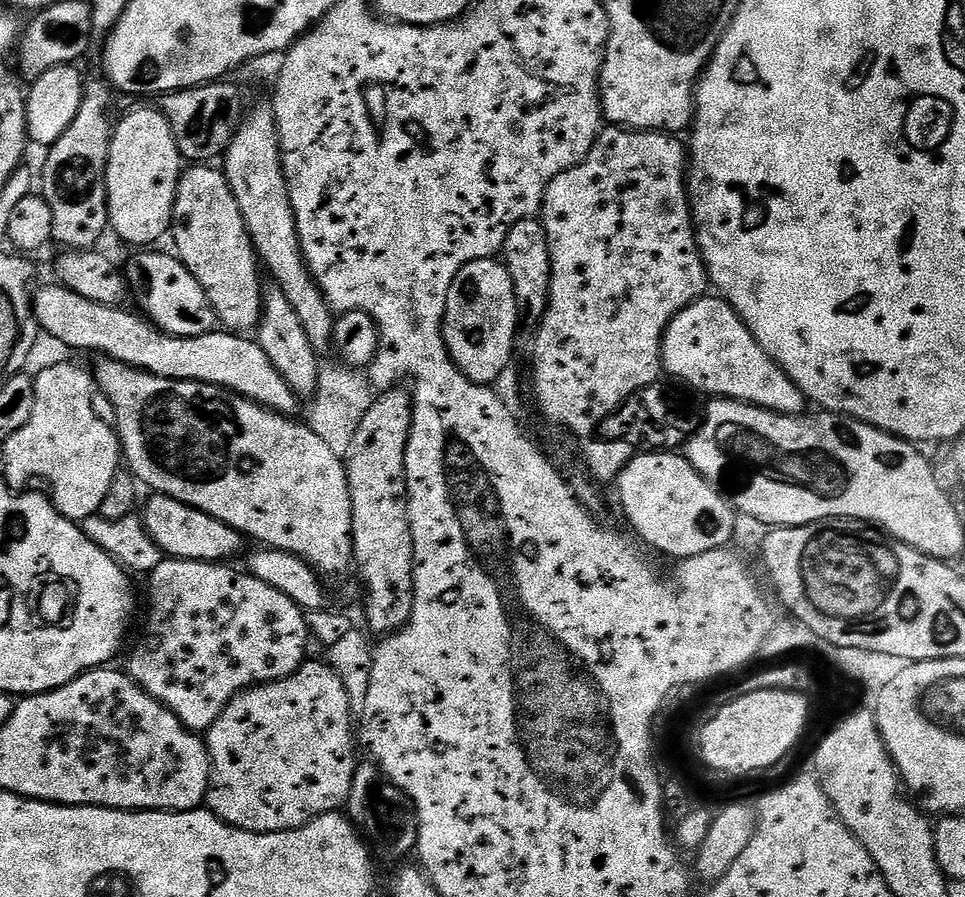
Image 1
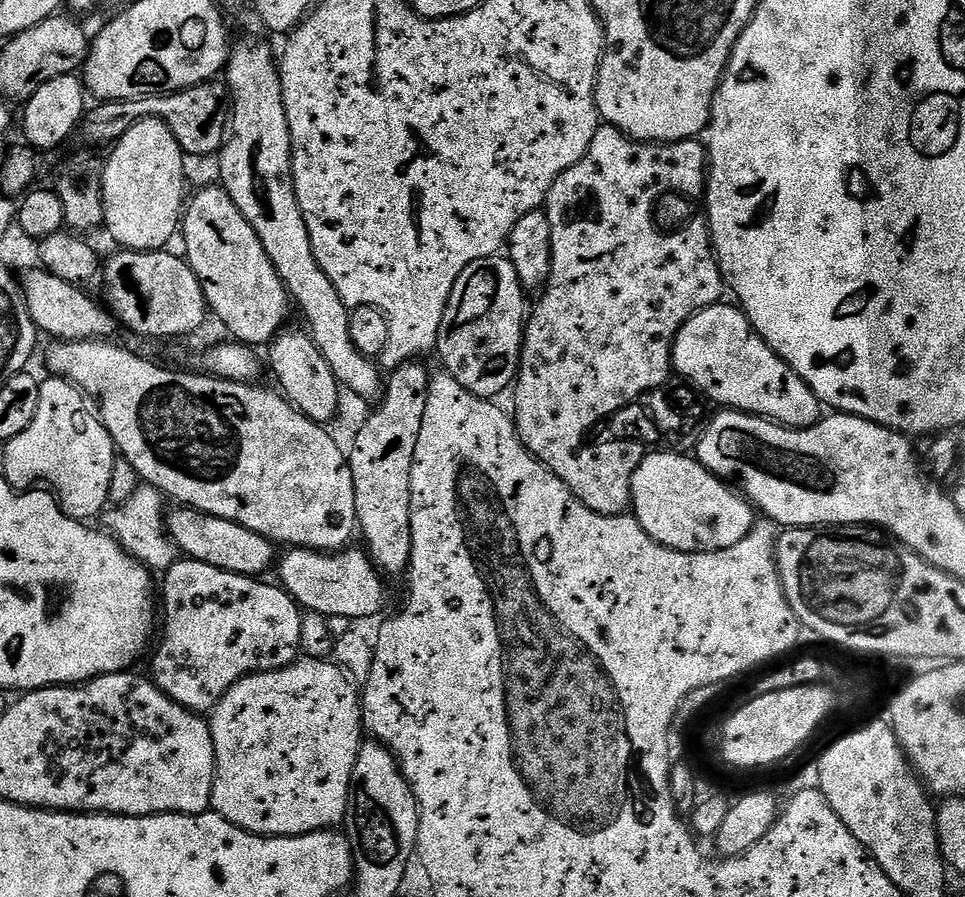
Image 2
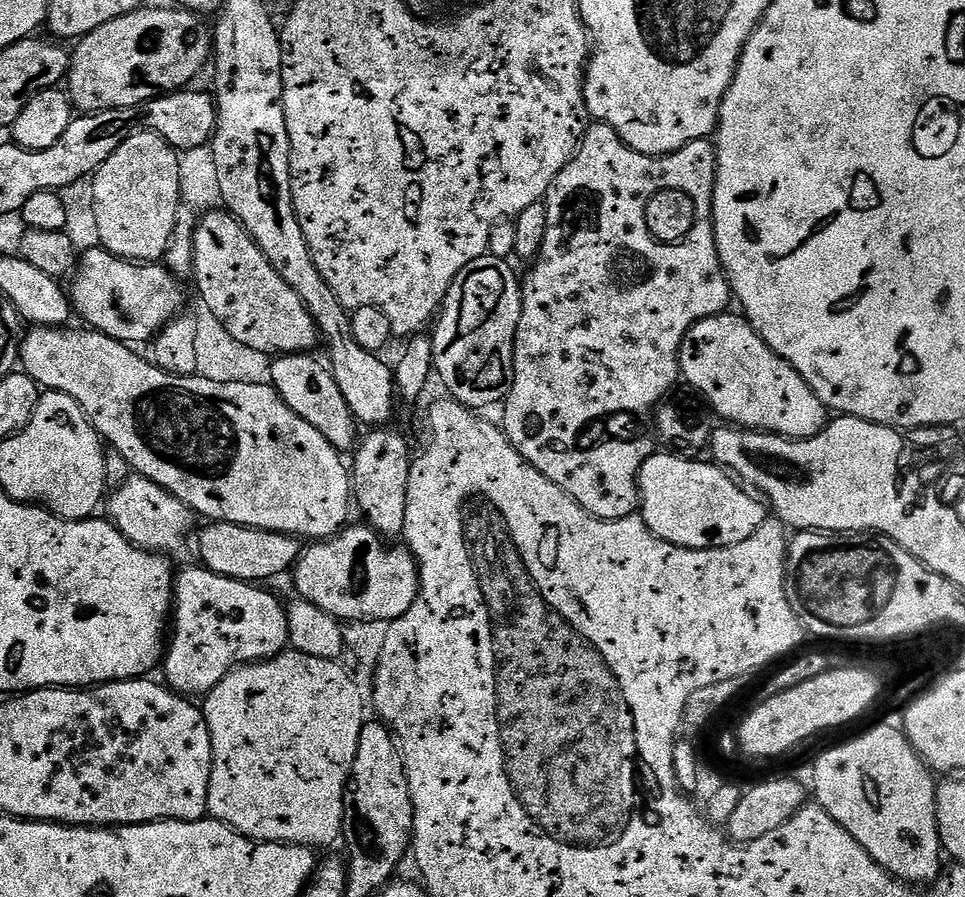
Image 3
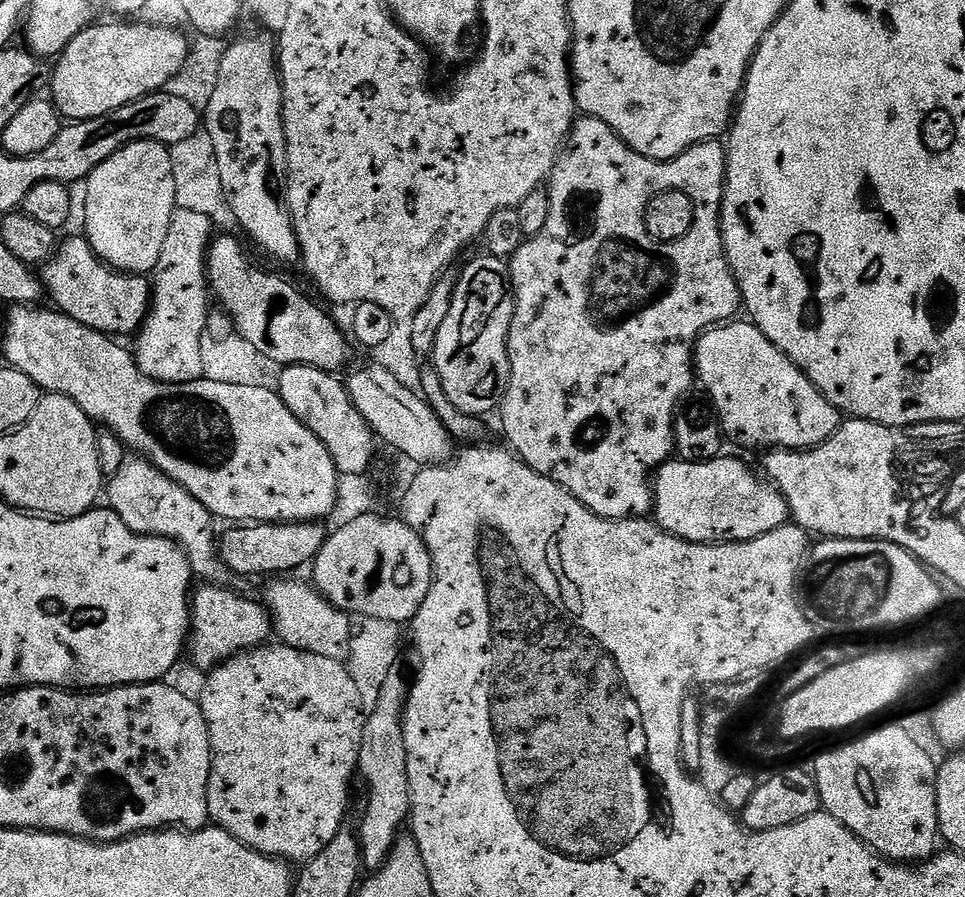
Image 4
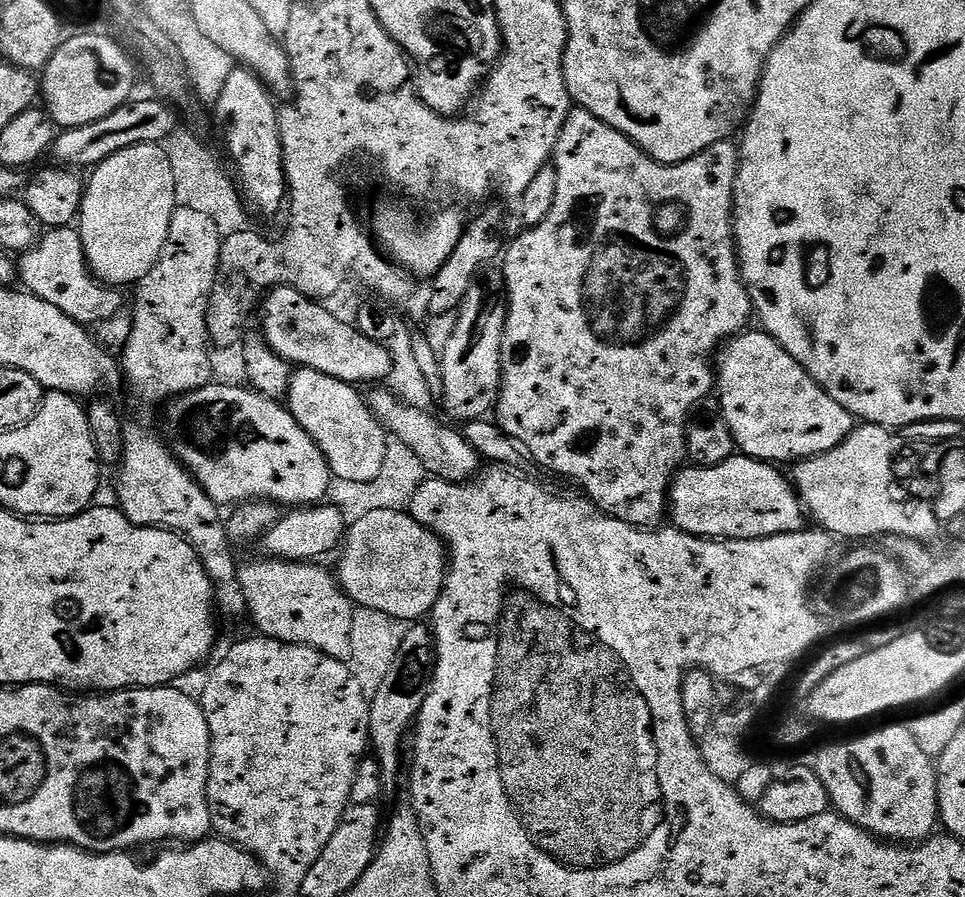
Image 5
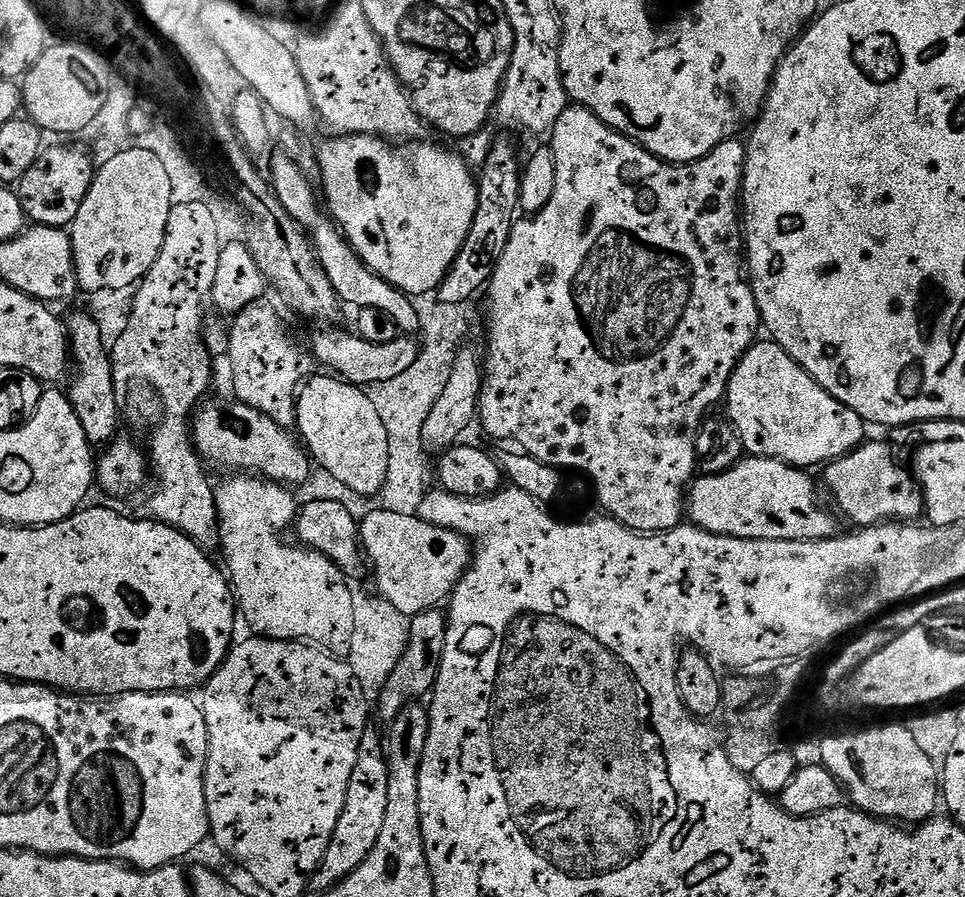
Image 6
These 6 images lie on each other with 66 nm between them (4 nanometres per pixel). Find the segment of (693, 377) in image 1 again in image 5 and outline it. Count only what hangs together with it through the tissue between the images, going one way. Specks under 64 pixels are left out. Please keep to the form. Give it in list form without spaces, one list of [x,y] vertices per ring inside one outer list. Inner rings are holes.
[[[745,330],[738,336],[732,337],[723,345],[715,365],[715,391],[720,392],[718,411],[724,417],[726,426],[730,426],[730,434],[734,434],[737,449],[743,455],[754,460],[771,462],[776,466],[784,466],[789,462],[806,460],[810,456],[817,456],[826,450],[834,450],[849,436],[858,421],[846,410],[846,406],[838,406],[814,378],[782,346],[773,336],[763,330]]]

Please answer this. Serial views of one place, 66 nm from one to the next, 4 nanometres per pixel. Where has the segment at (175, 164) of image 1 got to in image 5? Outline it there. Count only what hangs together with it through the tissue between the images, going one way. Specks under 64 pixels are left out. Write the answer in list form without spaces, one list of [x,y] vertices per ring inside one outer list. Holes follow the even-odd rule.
[[[159,144],[127,147],[97,165],[91,176],[78,217],[88,264],[96,279],[109,287],[137,285],[159,260],[177,208],[166,149]]]

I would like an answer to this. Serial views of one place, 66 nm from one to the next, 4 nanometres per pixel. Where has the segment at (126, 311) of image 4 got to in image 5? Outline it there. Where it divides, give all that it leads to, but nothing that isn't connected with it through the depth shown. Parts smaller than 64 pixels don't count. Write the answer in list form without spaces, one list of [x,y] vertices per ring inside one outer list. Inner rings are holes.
[[[72,226],[45,231],[35,246],[19,257],[18,280],[33,296],[42,298],[42,302],[50,302],[50,306],[58,306],[62,314],[85,326],[114,319],[124,304],[115,287],[96,279],[88,264],[79,231]]]

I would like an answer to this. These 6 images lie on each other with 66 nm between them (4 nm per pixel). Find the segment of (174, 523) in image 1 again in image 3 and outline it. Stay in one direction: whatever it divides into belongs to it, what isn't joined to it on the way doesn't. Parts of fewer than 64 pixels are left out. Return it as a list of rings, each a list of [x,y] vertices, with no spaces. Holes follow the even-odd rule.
[[[209,523],[208,528],[199,529],[198,532],[198,556],[201,556],[203,567],[211,572],[217,572],[223,576],[229,576],[235,580],[247,580],[249,582],[268,582],[283,572],[291,573],[295,569],[296,561],[300,559],[302,544],[295,536],[287,536],[285,532],[267,532],[261,528],[247,528],[241,524]]]

